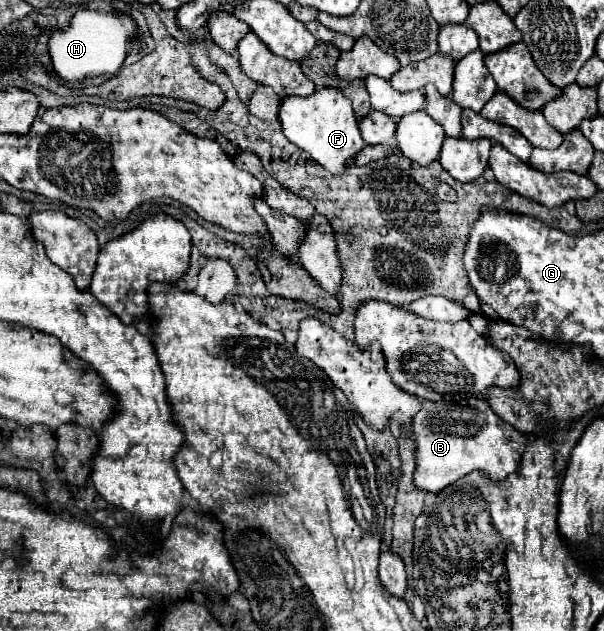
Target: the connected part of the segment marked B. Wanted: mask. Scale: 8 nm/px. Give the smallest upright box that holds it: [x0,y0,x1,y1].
[414,396,528,494]

